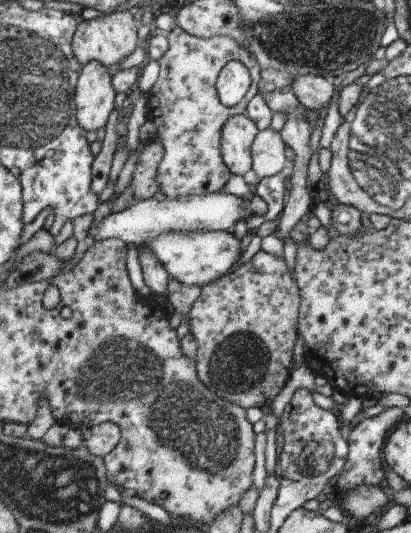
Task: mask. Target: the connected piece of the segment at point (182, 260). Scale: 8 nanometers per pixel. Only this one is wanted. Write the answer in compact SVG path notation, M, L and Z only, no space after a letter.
M174 232L164 234L156 240L146 240L142 246L138 246L138 254L152 250L158 260L166 266L166 270L172 274L172 278L182 280L188 286L208 286L220 280L228 274L232 264L242 256L240 252L240 240L234 238L232 232Z

